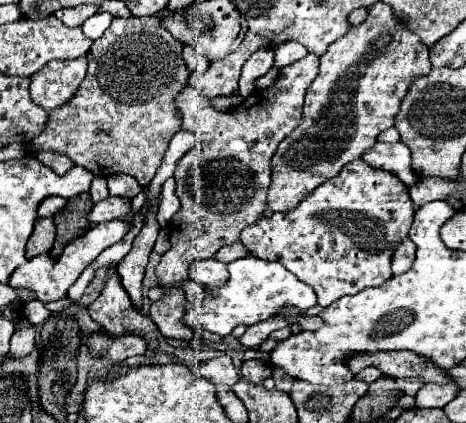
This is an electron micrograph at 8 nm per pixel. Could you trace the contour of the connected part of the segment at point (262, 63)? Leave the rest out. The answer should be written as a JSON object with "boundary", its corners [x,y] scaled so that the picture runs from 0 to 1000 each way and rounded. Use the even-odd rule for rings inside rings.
{"boundary":[[[558,113],[524,147],[515,208],[511,208],[515,227],[528,232],[528,227],[536,227],[545,217],[549,184],[567,180],[584,161],[584,147],[588,147],[588,118],[584,113]]]}

